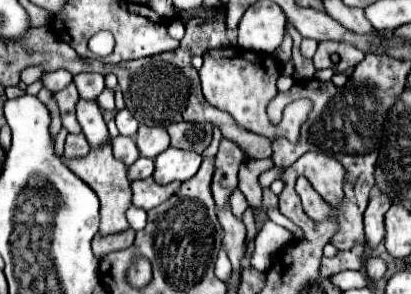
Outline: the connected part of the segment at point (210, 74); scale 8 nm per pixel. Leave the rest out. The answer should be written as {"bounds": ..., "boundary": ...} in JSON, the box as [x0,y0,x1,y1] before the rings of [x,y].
{"bounds":[198,47,312,143],"boundary":[[[222,47],[222,49],[208,49],[208,53],[202,55],[204,65],[198,71],[202,93],[210,105],[214,105],[220,111],[228,111],[242,127],[246,127],[252,133],[264,135],[271,141],[276,137],[286,137],[288,141],[296,143],[300,135],[300,127],[308,119],[308,113],[312,111],[312,101],[300,99],[292,101],[284,109],[284,117],[280,125],[272,125],[266,115],[268,103],[276,97],[276,79],[280,77],[282,63],[276,61],[274,55],[268,53],[250,53],[240,47]]]}

